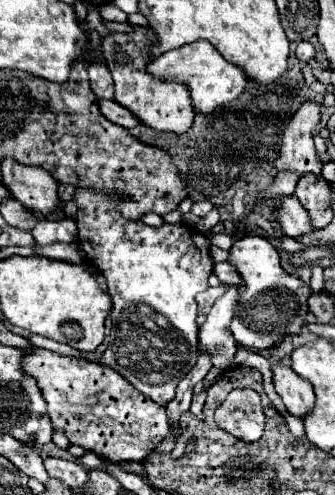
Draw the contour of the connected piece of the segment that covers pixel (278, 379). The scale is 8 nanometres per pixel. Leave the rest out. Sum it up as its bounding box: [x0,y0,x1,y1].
[271,362,315,418]

